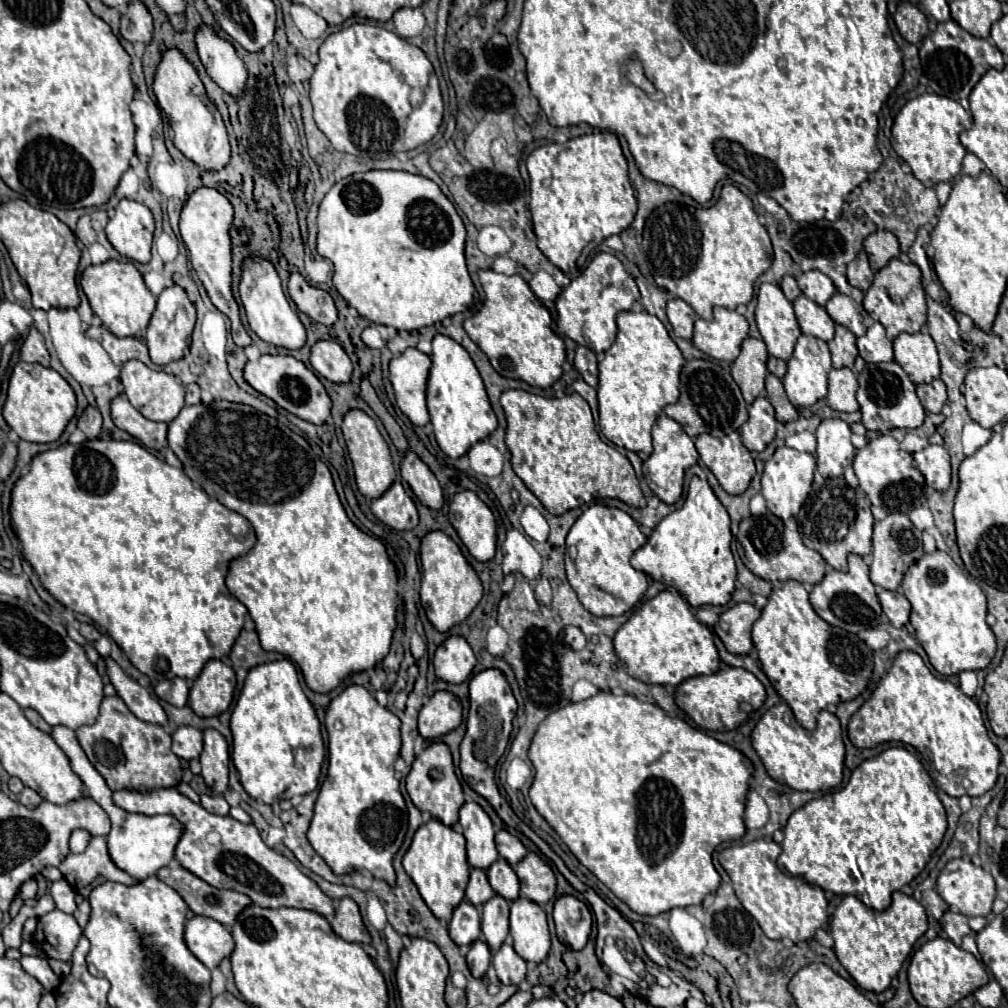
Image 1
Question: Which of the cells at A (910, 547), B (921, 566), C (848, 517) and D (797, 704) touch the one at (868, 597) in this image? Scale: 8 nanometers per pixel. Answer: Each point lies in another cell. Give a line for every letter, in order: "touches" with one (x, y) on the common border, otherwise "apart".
A: touches (870, 577)
B: apart
C: touches (847, 562)
D: touches (826, 620)

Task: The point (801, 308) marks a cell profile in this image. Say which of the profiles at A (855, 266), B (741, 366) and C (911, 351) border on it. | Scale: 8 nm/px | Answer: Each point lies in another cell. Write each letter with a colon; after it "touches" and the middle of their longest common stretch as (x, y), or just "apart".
A: apart
B: apart
C: apart

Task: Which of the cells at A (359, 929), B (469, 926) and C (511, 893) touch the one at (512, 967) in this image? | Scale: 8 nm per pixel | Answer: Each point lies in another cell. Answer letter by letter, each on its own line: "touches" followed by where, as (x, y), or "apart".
A: apart
B: apart
C: apart

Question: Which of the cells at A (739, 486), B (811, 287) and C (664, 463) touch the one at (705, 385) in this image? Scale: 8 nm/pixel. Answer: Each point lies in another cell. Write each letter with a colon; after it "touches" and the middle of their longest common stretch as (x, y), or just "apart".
A: touches (722, 435)
B: apart
C: touches (670, 417)

